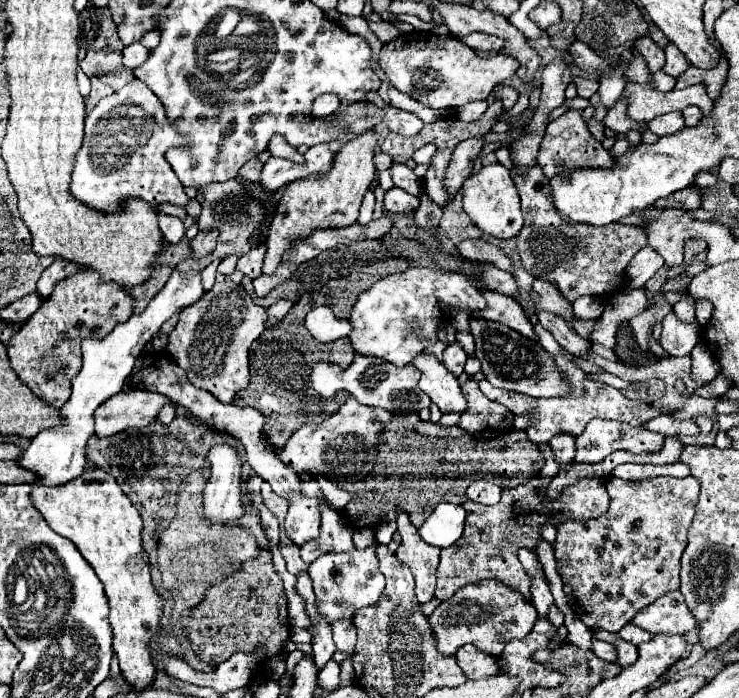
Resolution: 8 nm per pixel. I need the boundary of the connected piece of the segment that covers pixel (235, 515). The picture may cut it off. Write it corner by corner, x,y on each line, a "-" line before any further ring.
228,443
212,445
212,451
208,451
208,461
210,461
210,477
206,479
204,491
202,491
202,509
204,509
204,519
212,523
234,523
244,515
244,501
242,501
242,459
236,447

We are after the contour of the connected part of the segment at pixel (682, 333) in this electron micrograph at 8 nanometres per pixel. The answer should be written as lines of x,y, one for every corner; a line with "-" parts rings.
673,311
664,317
660,345
668,355
672,355
672,357
690,355
690,351
694,349
696,343
698,343
698,339
696,339
694,325
686,325
686,323
678,321
678,317

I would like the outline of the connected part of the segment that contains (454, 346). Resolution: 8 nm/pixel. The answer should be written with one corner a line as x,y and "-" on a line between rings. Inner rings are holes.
450,343
444,349
444,359
442,363
446,365
448,371
452,371
454,375
460,375
464,371
464,363
466,363
466,351
458,345
458,343

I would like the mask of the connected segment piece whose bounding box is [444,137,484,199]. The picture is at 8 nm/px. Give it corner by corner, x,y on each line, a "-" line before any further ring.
472,137
472,139
466,139
460,145
456,145
456,149
452,153
452,161
448,163
448,169
444,175
448,199
454,199
454,195
460,191
462,181
470,175
474,159
480,155
482,147
484,147
484,141
480,137

